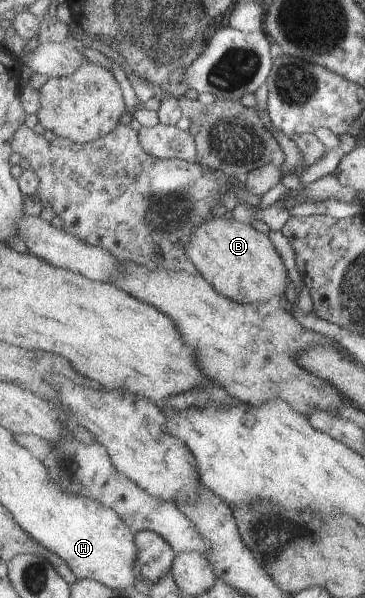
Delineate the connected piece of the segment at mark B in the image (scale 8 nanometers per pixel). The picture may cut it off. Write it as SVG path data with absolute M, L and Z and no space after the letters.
M219 212L193 231L189 242L185 245L185 250L187 258L197 267L200 275L227 298L245 304L283 300L287 289L288 270L268 235L259 233L255 227L235 219L227 221L222 217L222 212Z

